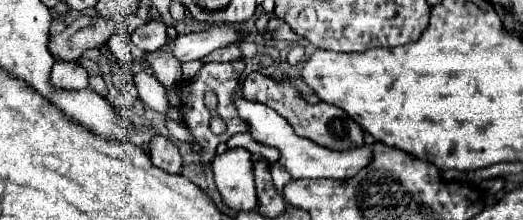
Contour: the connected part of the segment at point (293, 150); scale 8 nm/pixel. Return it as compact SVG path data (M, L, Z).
M238 91L236 95L236 109L240 113L240 117L250 125L250 135L266 145L276 147L282 157L280 163L286 167L286 171L292 175L292 179L312 179L312 177L330 177L330 179L348 179L352 175L356 175L360 169L368 167L368 163L372 163L372 145L364 145L360 149L348 149L348 151L332 151L332 149L324 149L318 143L312 143L304 137L298 137L292 129L292 125L278 115L276 111L272 111L268 105L262 103L252 103L242 99L242 93Z

